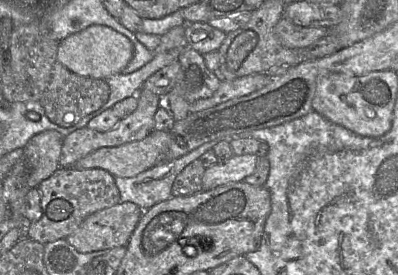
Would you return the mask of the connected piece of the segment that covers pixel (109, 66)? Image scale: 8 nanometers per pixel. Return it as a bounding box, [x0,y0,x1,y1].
[57,25,134,80]

